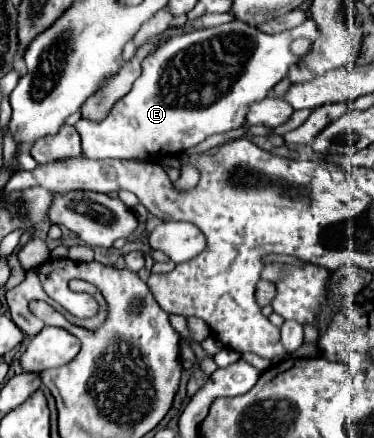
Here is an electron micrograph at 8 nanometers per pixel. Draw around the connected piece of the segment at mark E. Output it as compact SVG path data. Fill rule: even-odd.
M306 19L302 25L276 35L262 33L260 29L242 21L232 21L218 27L196 29L170 37L164 45L160 45L152 55L142 61L142 75L134 81L132 91L124 95L102 121L82 117L74 125L82 137L84 155L88 159L158 161L158 155L178 155L186 149L196 147L210 135L242 127L248 105L264 99L270 89L288 75L288 67L300 59L294 55L292 43L300 37L314 41L316 35L316 23L312 19Z

